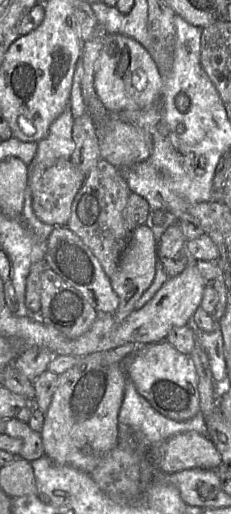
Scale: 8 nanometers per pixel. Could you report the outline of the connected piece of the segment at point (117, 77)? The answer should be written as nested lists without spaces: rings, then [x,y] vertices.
[[[106,34],[100,56],[94,69],[94,87],[110,114],[126,109],[143,109],[156,104],[162,94],[163,80],[148,51],[136,40],[119,34]]]

